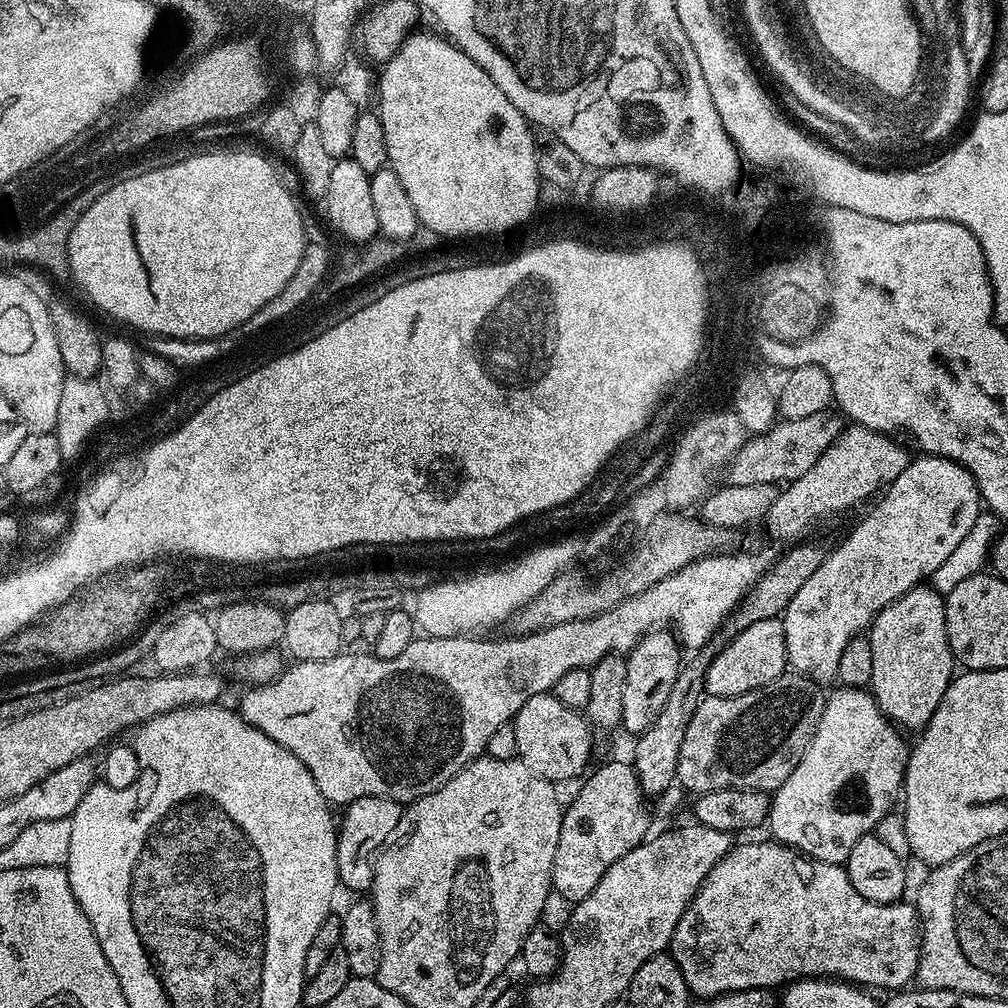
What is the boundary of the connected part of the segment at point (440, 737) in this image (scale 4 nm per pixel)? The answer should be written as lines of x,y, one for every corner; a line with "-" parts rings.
725,550
711,556
698,558
686,566
682,566
682,570
654,582
652,586
638,594
627,596
620,604
616,604
610,610
606,610
597,616
591,616
585,620
562,622
549,628
542,628
539,632
512,634
509,640
476,640
480,638
472,634
424,636
412,640
410,646
406,646
406,650
402,650
402,654
398,654
398,658
378,658
374,654
363,656
360,652
354,652
358,650
348,650
334,658
326,658
318,662
301,660
293,663
291,665
293,668
285,667
280,675
275,680
270,681
269,684
249,687
247,689
248,693
240,700
238,711
247,724
262,730
262,734
274,738
274,742
278,742
278,746
290,750
294,754
294,758
298,758
302,762
302,766
306,766
306,770
310,770
314,782
318,782
318,790
322,790
322,794
327,798
329,805
337,806
336,804
340,804
339,806
347,806
363,796
385,796
397,802
411,802
420,796
438,790
450,778
454,778
454,774
458,774
463,770
471,760
479,760
481,756
485,755
494,730
498,730
498,726
509,723
515,718
518,710
522,710
522,706
526,702
530,702
530,698
551,693
552,687
556,685
558,678
562,678
562,674
566,674
566,670
578,670
579,668
590,670
602,658
613,654
627,654
636,647
636,643
643,636
661,630
671,632
685,649
699,650
707,646
712,637
719,633
728,615
740,607
740,601
743,600
748,589
756,584
758,578
764,572
767,572
770,567
770,556
768,560
768,556
764,552
736,551

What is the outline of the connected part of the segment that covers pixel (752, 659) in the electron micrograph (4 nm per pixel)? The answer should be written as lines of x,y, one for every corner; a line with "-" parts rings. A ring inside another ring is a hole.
766,618
754,622
754,626
746,626
746,630
732,637
717,651
704,671
704,690
707,695
722,698
741,696
774,682
779,676
785,675
788,667
784,621
780,618

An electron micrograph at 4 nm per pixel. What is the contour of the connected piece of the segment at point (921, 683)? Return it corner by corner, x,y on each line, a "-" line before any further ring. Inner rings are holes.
917,586
900,599
890,602
872,619
866,632
870,642
870,654
874,658
874,674
870,691
876,697
876,705
885,716
901,729
923,729
934,710
944,701
948,685
954,679
954,657
946,638
946,610
944,596
930,586

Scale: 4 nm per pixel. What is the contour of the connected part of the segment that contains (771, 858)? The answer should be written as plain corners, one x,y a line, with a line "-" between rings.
771,838
756,840
753,844
737,843
710,870
702,886
692,895
688,909
678,918
678,926
674,926
674,934
670,945
670,954
674,962
678,962
678,970
682,970
682,978
686,978
689,993
696,998
721,996
727,992
744,992
748,988
776,990
789,982
801,978
835,978
851,982
857,986
867,986
869,989
888,988
887,990
904,990
916,979
916,967
920,961
920,917
911,903
897,902
895,904
879,904
870,902
854,890
854,882
850,882
847,867
813,860
803,852
789,848
787,844
779,843

